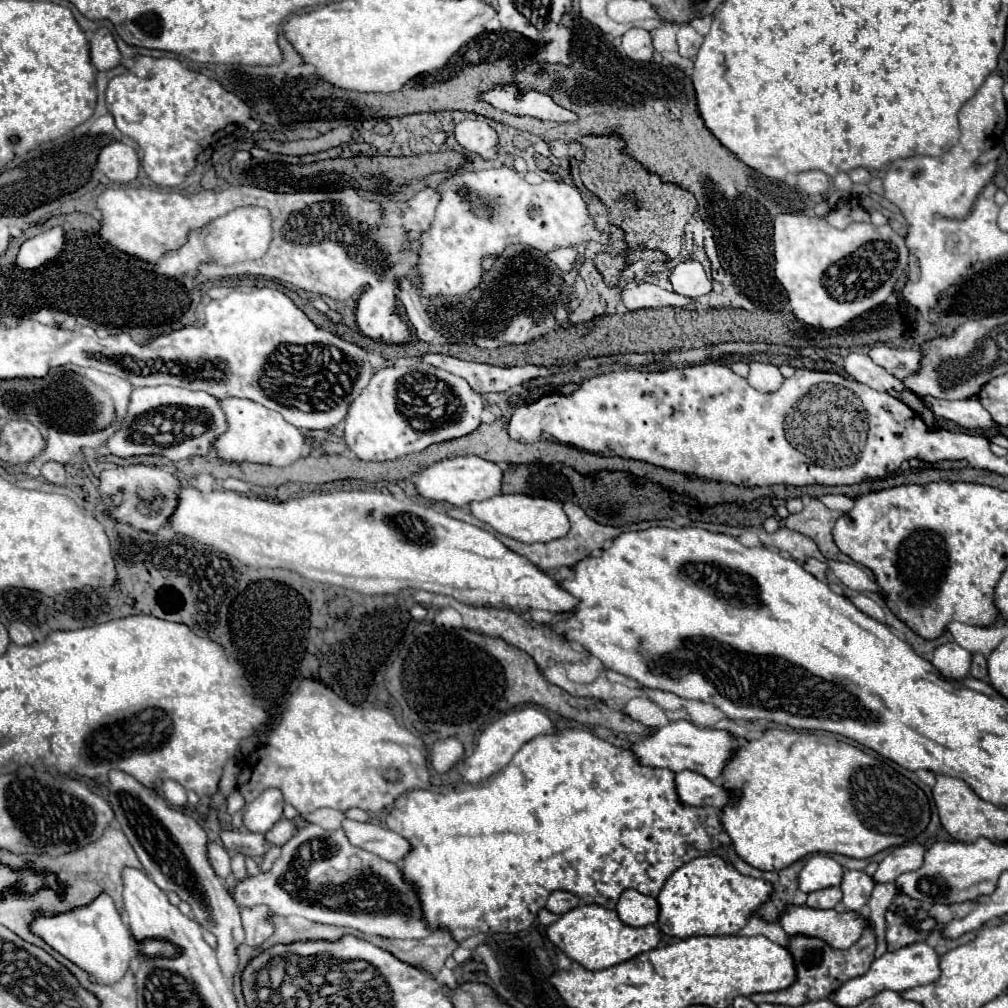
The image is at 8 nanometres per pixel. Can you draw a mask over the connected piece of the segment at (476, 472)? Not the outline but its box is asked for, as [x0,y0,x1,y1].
[413,456,501,506]

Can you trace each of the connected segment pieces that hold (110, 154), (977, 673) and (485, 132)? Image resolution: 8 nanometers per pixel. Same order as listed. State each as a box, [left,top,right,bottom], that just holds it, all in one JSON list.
[[97,142,139,184],[971,654,987,680],[453,120,499,160]]

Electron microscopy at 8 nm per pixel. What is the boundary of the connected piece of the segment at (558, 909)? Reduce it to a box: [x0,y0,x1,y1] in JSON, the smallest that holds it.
[547,892,579,914]

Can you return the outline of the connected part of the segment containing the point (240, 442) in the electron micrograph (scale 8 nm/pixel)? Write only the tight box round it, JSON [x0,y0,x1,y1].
[215,398,303,466]

